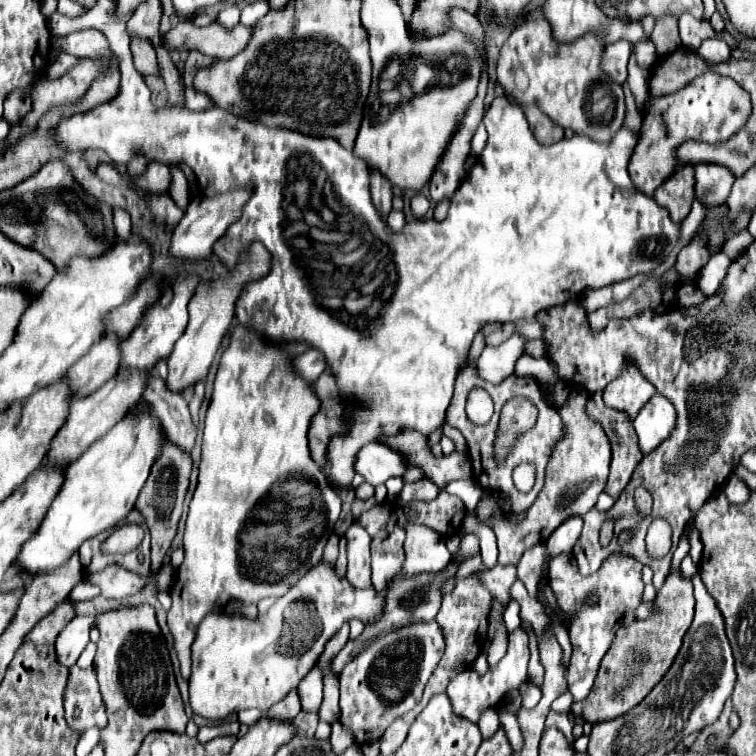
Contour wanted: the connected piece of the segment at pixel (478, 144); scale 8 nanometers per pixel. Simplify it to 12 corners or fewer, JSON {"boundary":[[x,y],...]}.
{"boundary":[[480,123],[472,139],[472,151],[482,151],[488,133]]}

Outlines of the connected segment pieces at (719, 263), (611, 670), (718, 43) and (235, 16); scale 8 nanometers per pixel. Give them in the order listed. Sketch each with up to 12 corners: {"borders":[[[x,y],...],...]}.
{"borders":[[[712,255],[698,271],[698,287],[712,295],[726,277],[730,259]],[[678,571],[660,611],[620,627],[572,713],[610,721],[638,705],[674,661],[694,617]],[[709,38],[696,51],[706,64],[729,59],[731,48]],[[240,9],[220,11],[218,25],[232,31],[240,21]]]}

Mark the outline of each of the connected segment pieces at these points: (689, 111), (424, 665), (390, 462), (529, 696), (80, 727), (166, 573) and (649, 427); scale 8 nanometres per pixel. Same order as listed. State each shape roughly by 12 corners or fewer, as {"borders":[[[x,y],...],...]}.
{"borders":[[[704,73],[648,99],[628,163],[652,197],[688,139],[712,145],[746,123],[750,95]],[[436,621],[374,641],[340,671],[340,723],[382,737],[418,705]],[[374,441],[358,451],[354,469],[370,485],[404,475],[404,453]],[[530,681],[520,683],[522,705],[534,709],[542,693]],[[70,667],[66,721],[78,733],[106,725],[94,669]],[[166,565],[158,575],[158,589],[166,591],[174,581],[174,567]],[[656,393],[634,419],[640,451],[674,427],[674,407]]]}

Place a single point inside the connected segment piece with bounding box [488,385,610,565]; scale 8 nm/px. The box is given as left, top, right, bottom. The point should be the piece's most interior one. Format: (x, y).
(575, 475)

